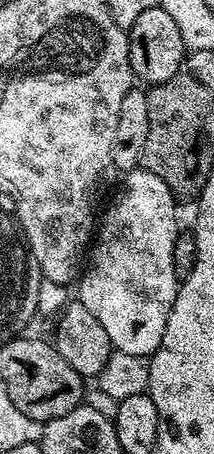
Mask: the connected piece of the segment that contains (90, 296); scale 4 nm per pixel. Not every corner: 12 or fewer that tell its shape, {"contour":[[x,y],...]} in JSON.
{"contour":[[126,172],[77,299],[116,352],[149,357],[181,282],[177,200]]}

